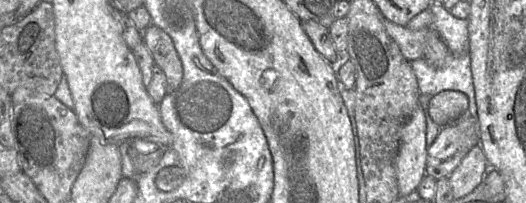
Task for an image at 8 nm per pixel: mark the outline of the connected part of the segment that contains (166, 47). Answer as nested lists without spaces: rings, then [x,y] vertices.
[[[151,23],[143,31],[143,42],[152,55],[154,63],[165,74],[166,91],[176,90],[181,84],[183,69],[172,39],[161,28]]]

